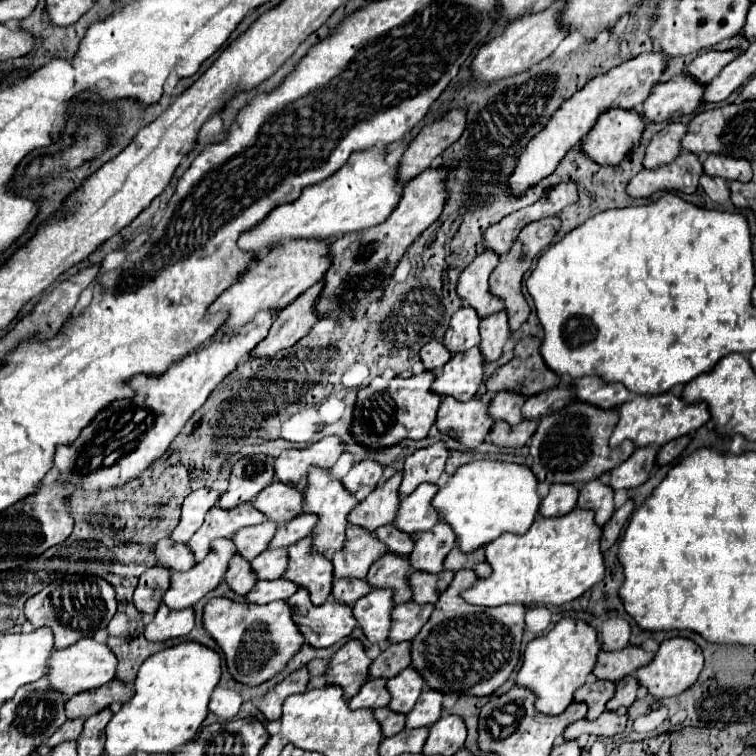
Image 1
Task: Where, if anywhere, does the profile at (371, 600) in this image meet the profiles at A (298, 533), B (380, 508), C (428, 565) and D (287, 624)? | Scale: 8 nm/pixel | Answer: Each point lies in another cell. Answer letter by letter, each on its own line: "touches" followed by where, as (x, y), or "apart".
A: apart
B: apart
C: apart
D: apart

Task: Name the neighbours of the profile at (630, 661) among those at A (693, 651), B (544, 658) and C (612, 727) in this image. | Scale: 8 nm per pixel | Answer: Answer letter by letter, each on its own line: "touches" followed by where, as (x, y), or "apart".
A: touches (645, 664)
B: touches (595, 663)
C: apart

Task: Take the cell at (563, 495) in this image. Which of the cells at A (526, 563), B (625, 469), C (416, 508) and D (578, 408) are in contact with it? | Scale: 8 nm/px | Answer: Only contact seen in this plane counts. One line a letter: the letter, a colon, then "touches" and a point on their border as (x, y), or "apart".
A: touches (557, 515)
B: apart
C: apart
D: touches (563, 482)

